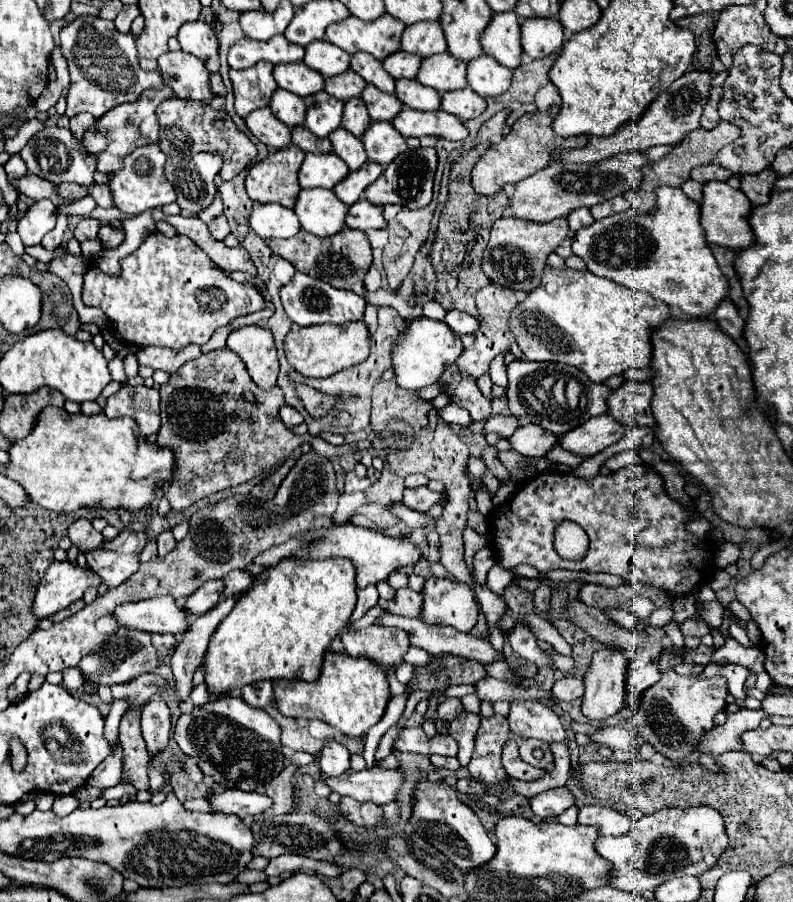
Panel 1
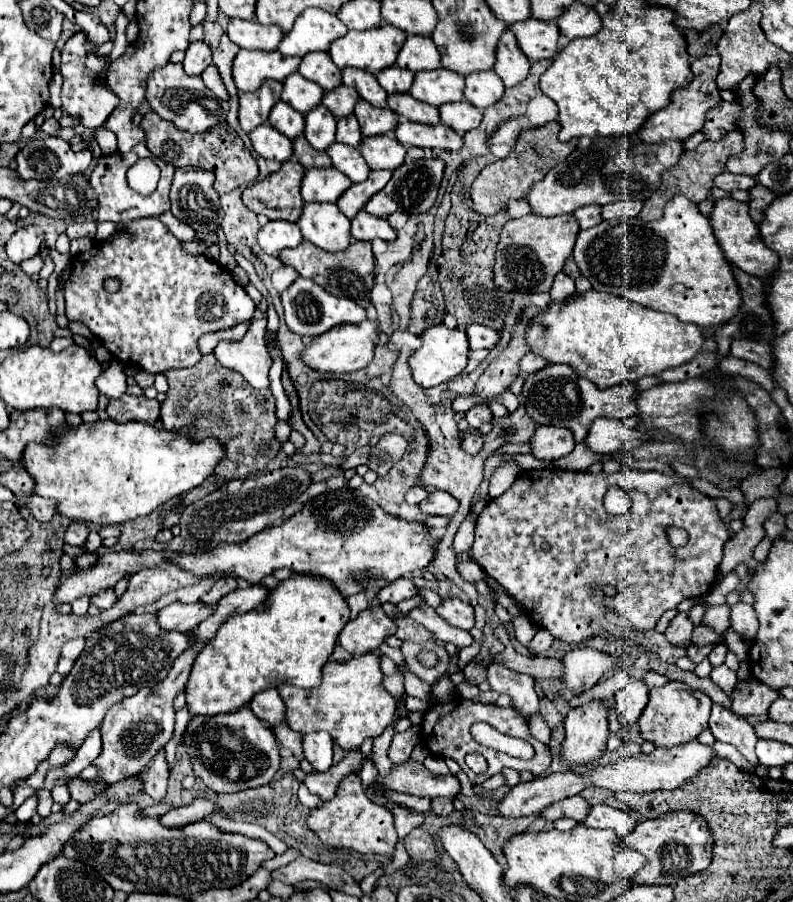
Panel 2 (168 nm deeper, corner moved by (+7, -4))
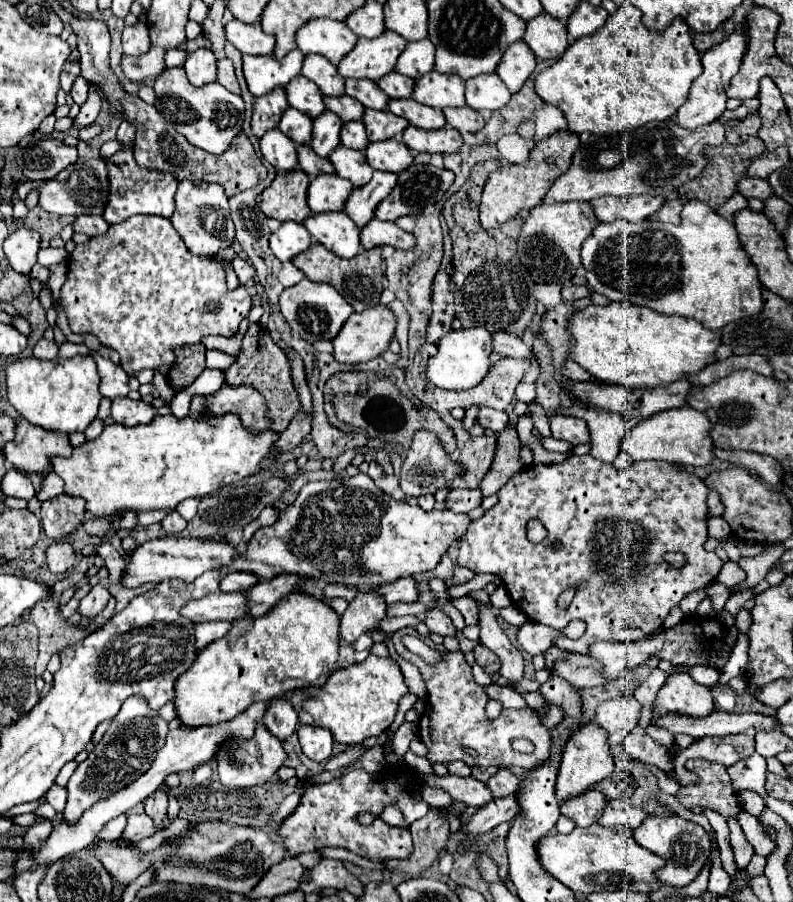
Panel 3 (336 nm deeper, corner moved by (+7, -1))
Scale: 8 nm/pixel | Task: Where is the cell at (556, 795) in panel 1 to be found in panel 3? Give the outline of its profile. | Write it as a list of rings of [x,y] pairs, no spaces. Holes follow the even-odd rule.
[[[589,790],[583,792],[581,796],[573,796],[573,800],[561,802],[559,810],[563,816],[571,818],[577,826],[587,826],[599,820],[605,802],[607,800],[599,790]]]

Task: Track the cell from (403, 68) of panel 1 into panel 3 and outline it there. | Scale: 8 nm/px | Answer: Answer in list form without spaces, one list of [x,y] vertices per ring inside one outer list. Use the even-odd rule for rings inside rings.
[[[389,72],[385,78],[381,78],[379,88],[389,96],[389,98],[409,98],[415,86],[415,80],[409,76],[403,76],[399,72]]]

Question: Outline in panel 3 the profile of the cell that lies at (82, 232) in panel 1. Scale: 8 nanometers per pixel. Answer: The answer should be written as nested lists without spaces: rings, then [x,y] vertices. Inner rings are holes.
[[[77,216],[77,220],[71,226],[73,232],[81,232],[87,236],[99,236],[109,228],[109,224],[101,216]]]

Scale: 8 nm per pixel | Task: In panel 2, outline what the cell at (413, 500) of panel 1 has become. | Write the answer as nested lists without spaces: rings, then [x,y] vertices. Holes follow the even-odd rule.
[[[435,491],[419,505],[419,509],[427,515],[453,515],[459,509],[459,503],[453,495],[445,491]]]

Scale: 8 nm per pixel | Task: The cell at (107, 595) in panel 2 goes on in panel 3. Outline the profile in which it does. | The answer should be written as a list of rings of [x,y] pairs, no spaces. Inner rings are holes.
[[[97,584],[91,588],[91,592],[81,600],[81,606],[79,606],[79,612],[87,618],[87,616],[97,616],[105,606],[107,606],[107,600],[111,598],[109,590],[103,586],[103,584]]]

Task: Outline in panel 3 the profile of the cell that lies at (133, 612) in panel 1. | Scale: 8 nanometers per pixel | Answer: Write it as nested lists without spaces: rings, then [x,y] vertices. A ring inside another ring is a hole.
[[[211,592],[205,598],[189,600],[181,612],[185,620],[191,622],[213,622],[213,620],[227,620],[233,622],[237,618],[245,618],[245,598],[243,594],[223,594]]]

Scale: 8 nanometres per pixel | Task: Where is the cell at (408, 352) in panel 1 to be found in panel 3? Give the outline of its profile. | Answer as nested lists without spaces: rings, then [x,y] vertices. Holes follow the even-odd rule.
[[[469,328],[469,330],[451,330],[437,342],[437,354],[429,358],[425,376],[439,388],[447,390],[467,390],[473,388],[489,370],[489,354],[491,354],[491,334],[485,328]]]

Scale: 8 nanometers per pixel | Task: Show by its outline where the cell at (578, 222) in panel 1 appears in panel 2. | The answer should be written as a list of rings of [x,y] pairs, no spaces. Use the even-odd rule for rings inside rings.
[[[589,205],[589,207],[581,207],[573,213],[579,221],[579,227],[581,229],[589,229],[589,227],[595,227],[599,225],[603,219],[601,219],[601,207],[597,205]]]

